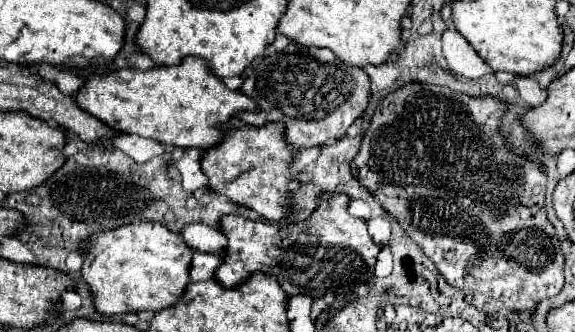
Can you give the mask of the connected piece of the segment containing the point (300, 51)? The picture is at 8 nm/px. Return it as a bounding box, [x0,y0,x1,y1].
[238,44,370,150]

